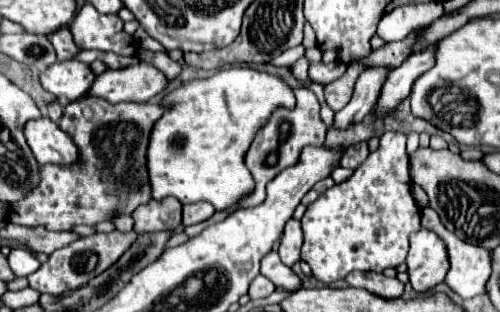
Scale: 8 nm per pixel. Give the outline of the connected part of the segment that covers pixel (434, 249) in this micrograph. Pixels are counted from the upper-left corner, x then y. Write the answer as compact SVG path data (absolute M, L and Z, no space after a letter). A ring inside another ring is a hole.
M421 227L417 233L411 235L407 267L409 283L419 293L433 289L437 283L445 279L449 271L447 249L435 231Z

